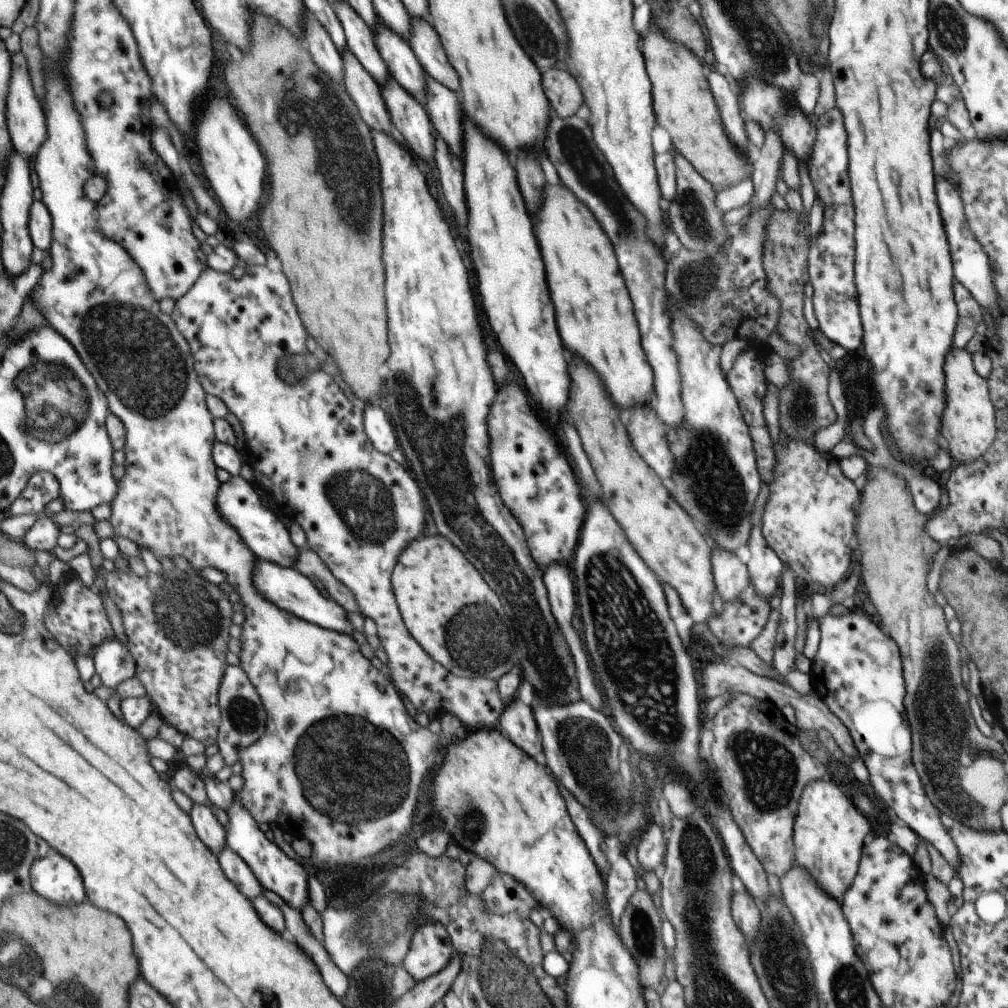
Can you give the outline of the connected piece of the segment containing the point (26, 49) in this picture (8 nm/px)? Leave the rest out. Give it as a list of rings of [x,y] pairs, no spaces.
[[[27,26],[19,34],[20,40],[20,53],[25,54],[27,58],[27,64],[29,64],[29,76],[31,76],[31,82],[33,82],[33,90],[37,94],[39,102],[42,103],[45,96],[45,88],[43,87],[45,80],[42,76],[41,65],[41,47],[39,46],[38,31],[35,26]]]

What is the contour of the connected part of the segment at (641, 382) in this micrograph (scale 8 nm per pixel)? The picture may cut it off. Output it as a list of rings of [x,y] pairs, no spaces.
[[[545,184],[541,190],[541,206],[535,210],[535,232],[539,232],[539,244],[543,244],[543,260],[547,260],[547,284],[551,284],[551,300],[555,300],[555,322],[559,324],[559,336],[563,336],[563,346],[583,358],[599,376],[603,376],[603,386],[615,404],[629,408],[633,404],[653,402],[653,370],[650,368],[643,350],[639,346],[641,334],[637,334],[637,322],[633,316],[633,306],[627,296],[623,278],[611,250],[611,244],[597,220],[591,216],[585,204],[573,198],[571,190],[563,184]]]

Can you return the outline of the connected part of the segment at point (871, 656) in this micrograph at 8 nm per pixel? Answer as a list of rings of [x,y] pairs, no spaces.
[[[855,608],[840,616],[830,612],[823,614],[818,618],[818,629],[820,641],[808,672],[814,692],[846,726],[856,754],[868,770],[871,792],[885,802],[894,818],[905,823],[919,840],[936,848],[956,872],[960,860],[958,849],[943,830],[939,814],[929,802],[921,777],[911,764],[913,733],[901,704],[904,676],[901,676],[898,646],[877,628],[869,615]]]

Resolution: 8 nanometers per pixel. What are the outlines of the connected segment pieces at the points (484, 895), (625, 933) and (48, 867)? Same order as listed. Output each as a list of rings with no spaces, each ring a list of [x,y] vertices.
[[[495,871],[487,888],[480,894],[482,904],[495,915],[506,915],[515,912],[527,919],[531,908],[540,910],[538,900],[515,877]]]
[[[637,889],[627,901],[626,907],[620,916],[618,935],[621,937],[625,948],[631,952],[631,956],[638,963],[639,982],[644,991],[649,987],[658,987],[662,983],[662,977],[664,977],[665,948],[659,933],[662,921],[659,915],[659,908],[655,907],[652,897],[647,891]]]
[[[51,850],[49,856],[37,860],[35,868],[31,869],[31,876],[33,891],[53,902],[71,904],[87,898],[79,868],[57,850]]]

